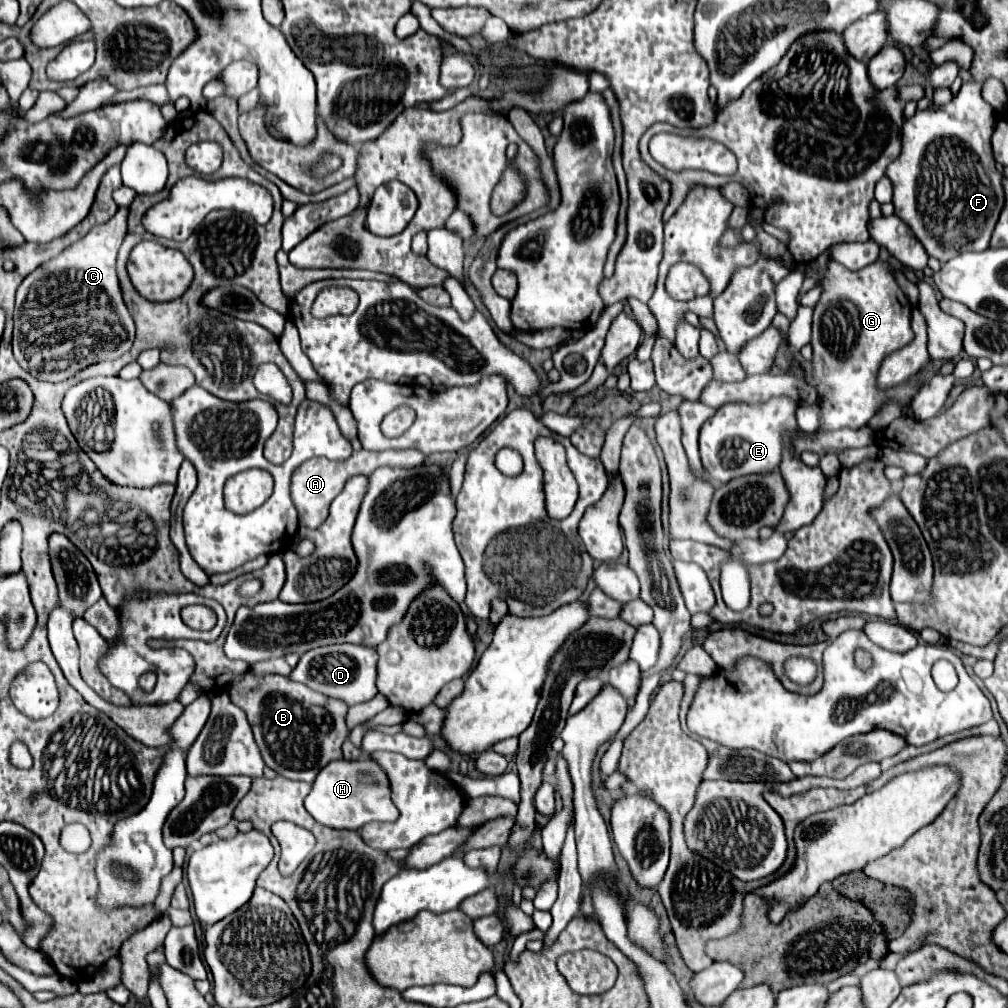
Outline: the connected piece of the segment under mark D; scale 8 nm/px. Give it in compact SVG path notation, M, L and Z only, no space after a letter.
M333 644L333 646L319 646L305 652L289 678L307 684L315 692L321 692L329 698L343 700L347 706L355 706L367 702L377 694L375 666L377 666L377 652L373 648L355 646L355 644Z

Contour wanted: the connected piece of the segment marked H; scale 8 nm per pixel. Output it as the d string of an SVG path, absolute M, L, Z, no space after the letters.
M361 756L361 760L335 760L333 764L327 764L313 782L313 790L305 798L305 808L319 824L349 830L359 830L375 820L393 822L399 818L399 810L391 800L389 778L371 756Z

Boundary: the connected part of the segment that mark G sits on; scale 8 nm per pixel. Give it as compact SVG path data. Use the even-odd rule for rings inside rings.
M877 260L861 270L847 270L837 262L829 264L829 270L823 276L823 294L821 300L815 306L813 312L813 338L811 338L811 346L813 346L813 358L811 358L811 386L817 390L821 402L819 402L819 420L821 426L817 432L835 432L841 428L851 428L851 430L859 430L869 426L869 420L875 416L877 410L881 410L885 404L895 402L903 408L911 406L913 396L917 396L917 392L929 382L929 378L935 376L935 366L933 360L929 360L929 364L925 364L921 368L921 378L919 380L905 380L893 388L885 388L881 390L877 386L877 374L881 368L881 362L893 354L899 348L905 348L911 340L913 340L913 330L911 330L911 304L907 300L907 296L903 294L903 290L899 288L891 266L883 260Z

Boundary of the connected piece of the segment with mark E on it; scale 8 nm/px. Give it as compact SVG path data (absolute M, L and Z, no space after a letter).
M771 398L765 404L747 406L747 404L725 404L717 414L707 420L699 434L699 452L703 468L709 478L717 484L725 484L733 478L771 472L781 462L781 434L785 430L799 432L795 424L797 404L791 398Z

